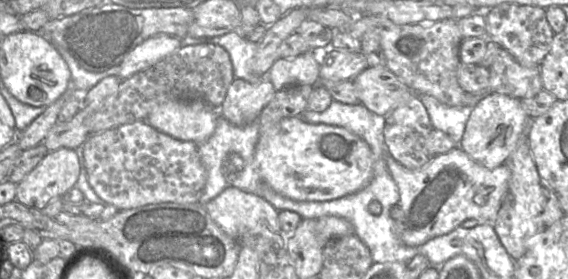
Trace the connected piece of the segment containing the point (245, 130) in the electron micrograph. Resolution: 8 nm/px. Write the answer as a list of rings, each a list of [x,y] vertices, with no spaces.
[[[220,116],[213,134],[198,145],[198,153],[207,172],[207,179],[198,203],[205,205],[229,187],[256,194],[261,185],[255,147],[260,136],[258,121],[236,126]]]

